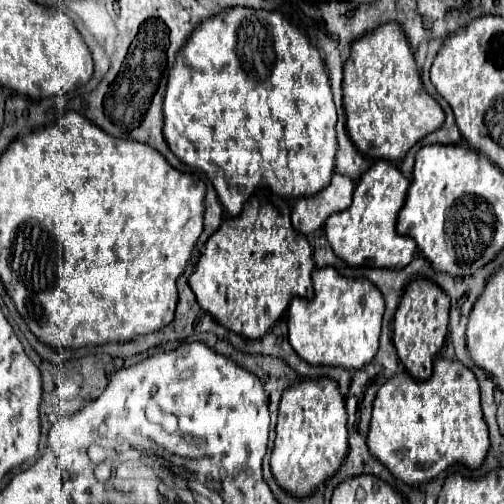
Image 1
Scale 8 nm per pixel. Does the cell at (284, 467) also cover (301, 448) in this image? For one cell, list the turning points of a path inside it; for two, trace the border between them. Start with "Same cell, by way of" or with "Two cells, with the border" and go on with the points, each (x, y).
Same cell, by way of (288, 467)

